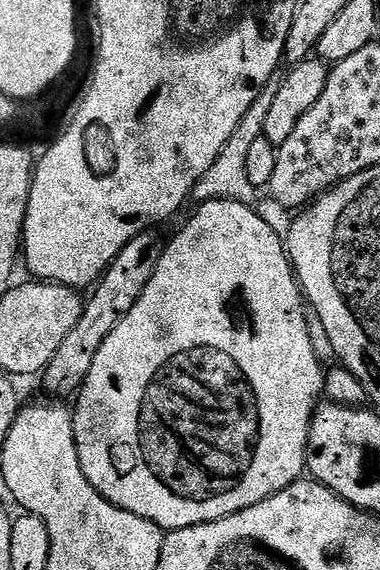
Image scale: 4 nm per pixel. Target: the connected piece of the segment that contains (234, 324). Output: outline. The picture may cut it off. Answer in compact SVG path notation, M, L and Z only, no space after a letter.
M212 199L200 204L196 209L198 211L186 221L185 228L173 240L170 238L166 242L163 257L159 257L159 265L155 269L155 277L151 277L151 281L147 281L147 289L143 289L143 297L139 297L139 301L135 301L135 309L131 309L131 313L127 313L127 317L123 317L123 321L119 321L119 325L115 325L115 329L111 329L107 341L103 341L103 345L99 345L99 353L95 353L95 361L91 361L91 369L87 373L85 382L81 384L80 391L76 392L77 407L72 408L79 465L83 465L83 473L87 477L87 481L91 481L91 485L95 485L95 489L108 503L114 503L117 507L122 507L124 511L130 511L147 521L157 523L166 532L187 529L200 523L219 521L231 513L239 513L251 505L259 505L259 501L267 501L267 497L279 493L287 485L291 485L297 479L302 478L307 471L305 454L309 440L309 426L313 420L313 412L322 402L325 389L323 366L316 359L314 350L311 349L310 334L307 331L307 321L305 320L307 303L297 282L293 265L289 262L289 253L283 239L272 231L270 225L267 225L267 222L257 215L256 210L250 204L236 203L226 199Z

